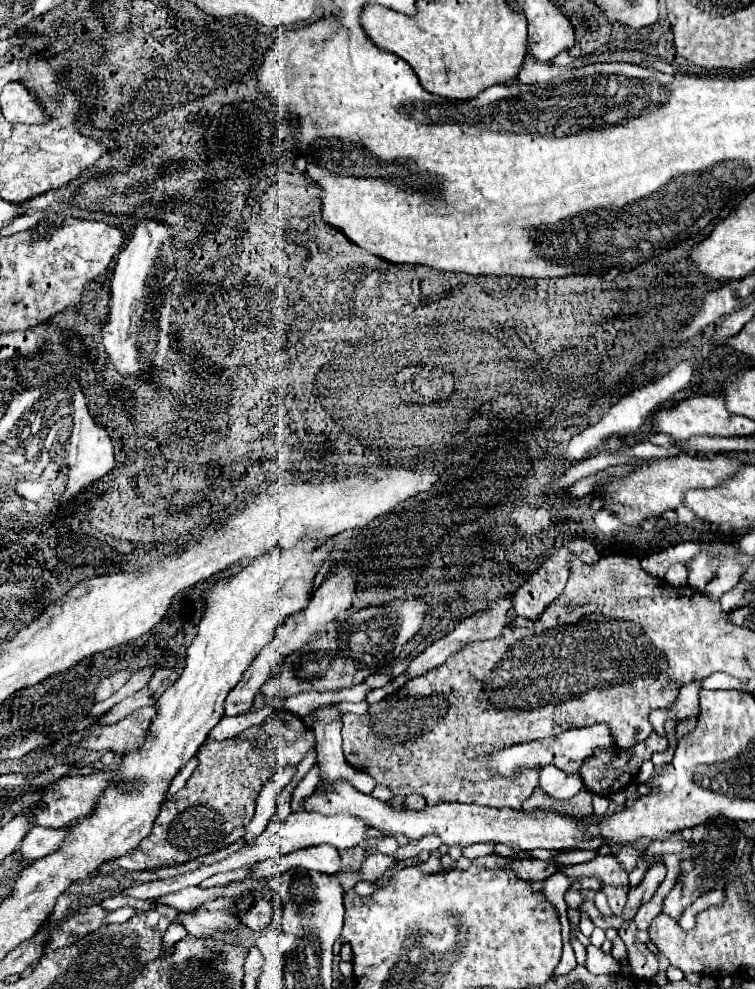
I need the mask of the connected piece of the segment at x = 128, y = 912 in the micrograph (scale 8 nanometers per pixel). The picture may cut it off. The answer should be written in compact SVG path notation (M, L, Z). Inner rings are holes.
M125 906L116 911L108 913L107 917L103 922L103 926L108 926L113 923L123 923L128 921L133 915L135 915L136 909Z

